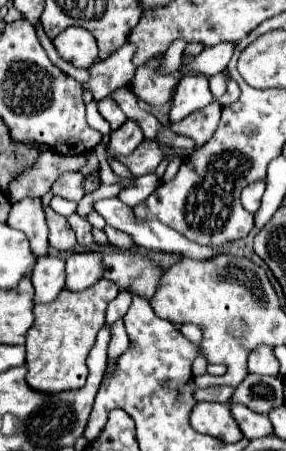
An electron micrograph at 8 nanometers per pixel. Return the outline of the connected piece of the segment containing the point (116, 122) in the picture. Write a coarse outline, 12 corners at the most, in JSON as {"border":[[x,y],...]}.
{"border":[[104,98],[98,104],[100,114],[112,130],[126,122],[126,114],[116,100]]}

